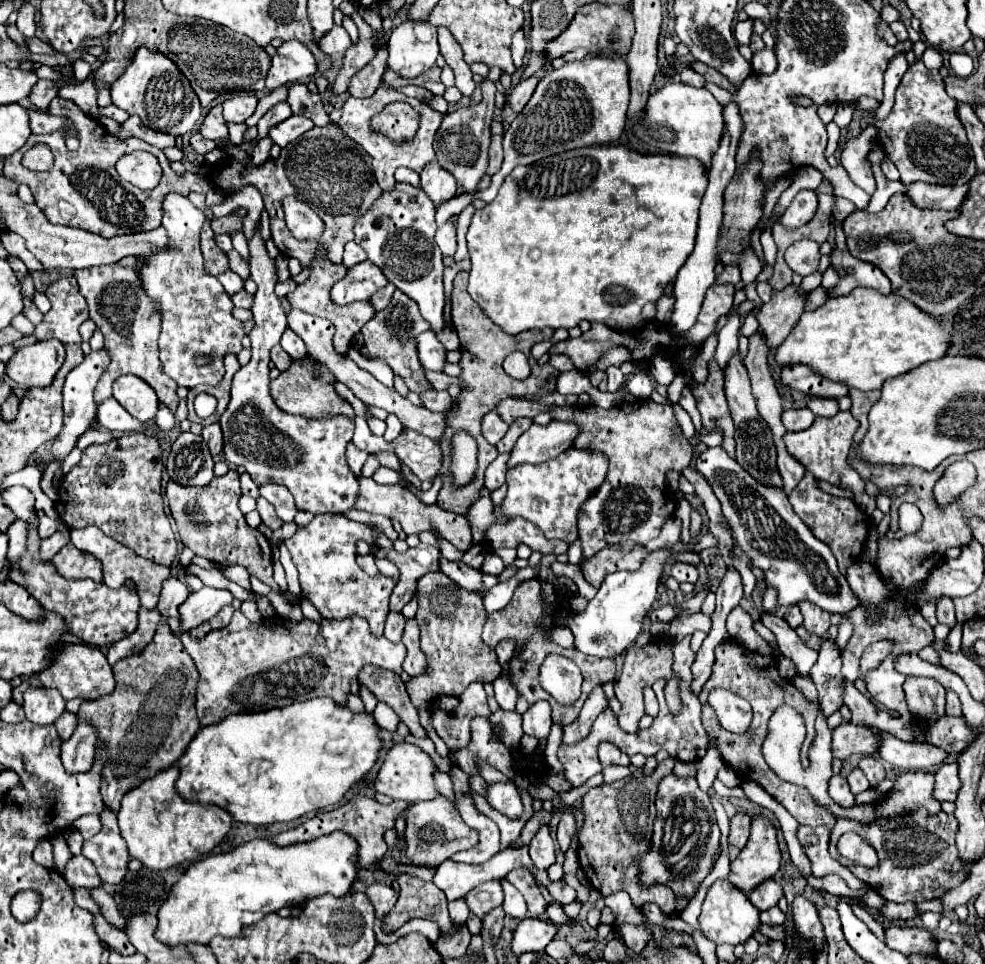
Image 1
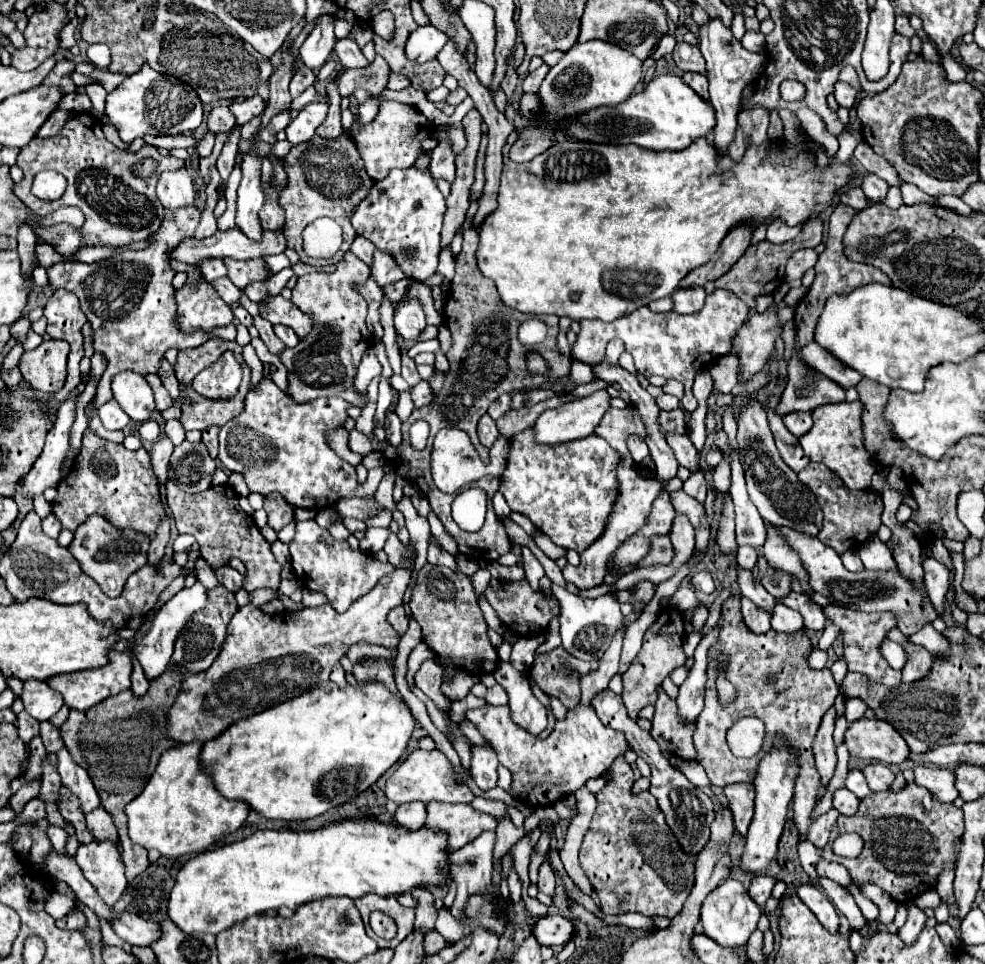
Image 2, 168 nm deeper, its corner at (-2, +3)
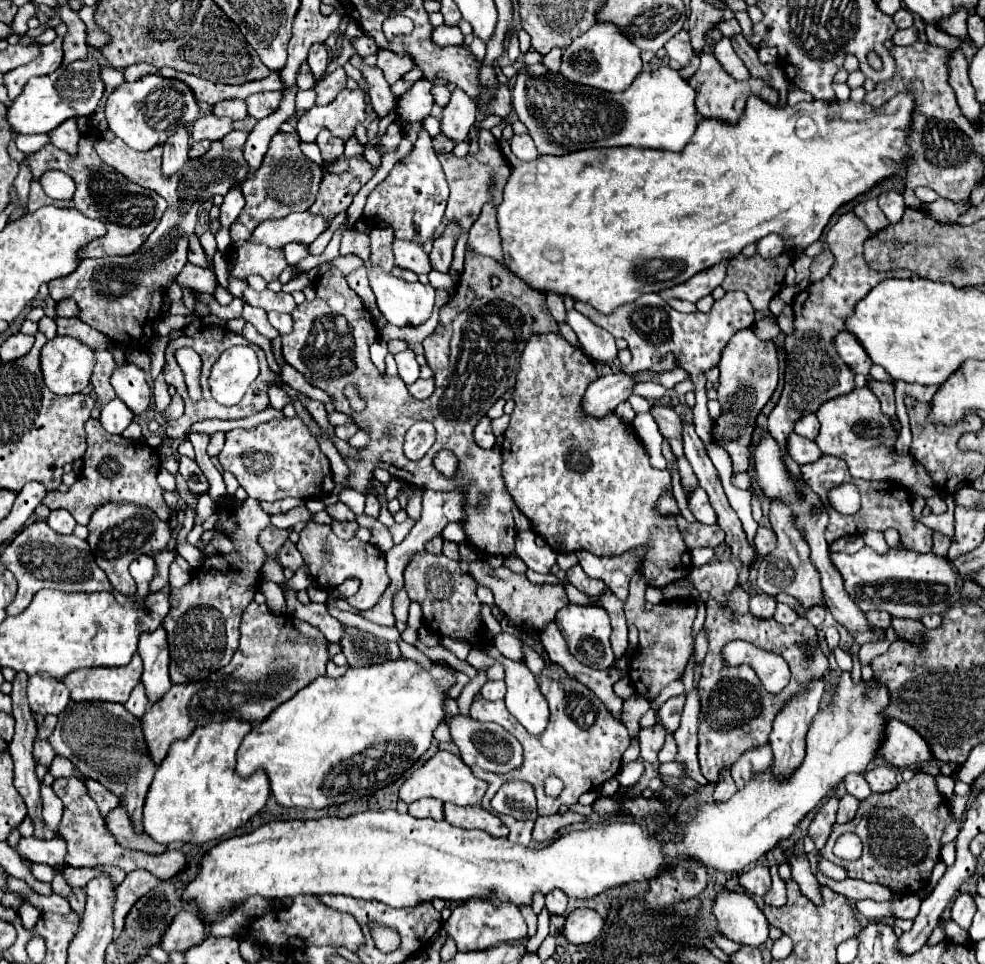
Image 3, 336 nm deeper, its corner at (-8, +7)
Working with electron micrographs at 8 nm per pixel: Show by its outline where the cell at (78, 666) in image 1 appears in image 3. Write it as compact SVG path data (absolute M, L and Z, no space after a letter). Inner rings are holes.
M136 653L124 667L78 669L64 677L72 701L110 701L126 703L132 689L140 683L142 659Z

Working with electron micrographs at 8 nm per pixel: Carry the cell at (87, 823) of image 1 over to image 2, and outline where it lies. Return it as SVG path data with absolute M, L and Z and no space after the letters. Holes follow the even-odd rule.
M102 805L98 809L86 813L86 827L94 835L94 839L98 839L98 841L106 841L106 839L118 841L116 827L114 827L110 815L102 809Z

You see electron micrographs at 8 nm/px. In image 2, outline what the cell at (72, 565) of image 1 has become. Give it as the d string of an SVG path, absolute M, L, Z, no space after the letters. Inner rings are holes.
M88 517L74 533L74 541L70 543L70 553L82 565L82 571L92 577L108 597L118 597L124 589L130 573L138 571L146 565L148 541L144 535L138 535L130 529L116 529L104 517Z

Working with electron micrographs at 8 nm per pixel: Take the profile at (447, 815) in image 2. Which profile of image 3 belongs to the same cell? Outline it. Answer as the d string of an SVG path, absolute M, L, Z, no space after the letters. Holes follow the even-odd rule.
M446 803L444 805L444 819L454 827L482 829L482 831L488 831L490 835L496 835L496 837L506 837L508 835L508 827L496 815L488 813L480 805L458 807L458 805Z

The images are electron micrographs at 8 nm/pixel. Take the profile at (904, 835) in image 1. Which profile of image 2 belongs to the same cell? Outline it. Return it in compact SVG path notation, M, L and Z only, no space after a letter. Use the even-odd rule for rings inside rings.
M908 783L900 793L870 793L860 801L860 809L854 815L840 815L822 857L842 863L850 871L854 883L870 881L884 889L894 901L910 903L922 891L934 889L944 869L954 869L956 845L964 829L962 821L962 809L952 803L938 803L924 787ZM844 833L858 833L864 837L866 845L860 857L842 859L832 853L832 841Z

